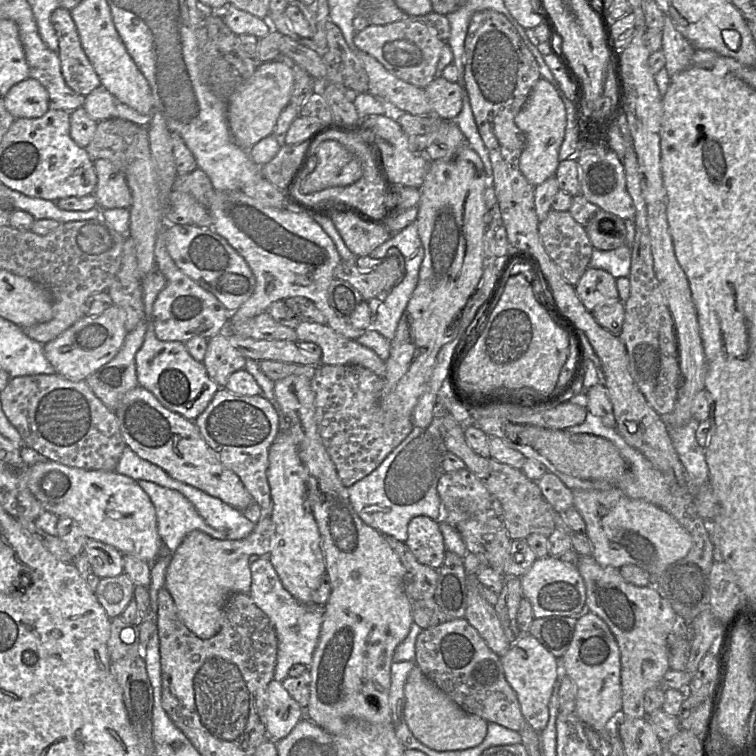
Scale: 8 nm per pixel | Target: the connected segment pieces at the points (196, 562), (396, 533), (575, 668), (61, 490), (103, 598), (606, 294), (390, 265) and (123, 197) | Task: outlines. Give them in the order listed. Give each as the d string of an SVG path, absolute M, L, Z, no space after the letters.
M268 513L254 525L253 531L239 540L220 540L211 537L200 530L189 532L178 548L172 553L171 561L166 570L165 587L173 597L178 615L186 627L201 639L208 639L216 635L223 624L223 607L228 597L233 593L250 593L251 571L249 557L257 554L267 556L273 548L274 524Z
M434 416L426 428L414 426L411 433L369 475L348 487L350 502L368 526L401 542L408 537L408 524L415 516L442 521L438 481L444 474L443 461L448 450L441 432L441 417Z
M585 611L578 618L570 645L561 658L562 674L568 676L576 686L575 715L588 727L598 733L611 733L612 724L621 715L621 659L618 643L607 624L596 614Z
M47 460L29 465L28 487L46 511L72 518L88 538L108 544L122 555L130 555L148 563L155 562L161 556L163 542L157 530L155 507L138 481L116 471L82 469Z
M125 573L100 579L96 597L110 619L122 614L134 599L134 588L134 582Z
M588 267L574 288L591 312L605 302L619 300L616 279L602 269Z
M386 257L383 262L369 272L363 273L356 262L341 261L334 269L335 279L347 281L362 297L369 301L387 291L400 281L400 265L397 257Z
M107 159L94 161L97 185L93 195L101 209L129 209L132 196L125 173Z

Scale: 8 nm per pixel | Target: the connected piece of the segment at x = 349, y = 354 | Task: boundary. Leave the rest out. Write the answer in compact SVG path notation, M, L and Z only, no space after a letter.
M301 321L295 329L298 342L313 342L322 350L323 365L360 365L384 377L385 361L374 351L336 333L327 324Z

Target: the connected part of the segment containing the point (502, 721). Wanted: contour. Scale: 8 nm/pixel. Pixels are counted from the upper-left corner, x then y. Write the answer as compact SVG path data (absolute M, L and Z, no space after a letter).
M465 617L449 620L429 629L423 629L416 639L414 661L423 674L465 712L477 715L487 722L499 724L513 731L519 732L523 728L526 720L522 715L517 695L504 676L500 657L489 648Z

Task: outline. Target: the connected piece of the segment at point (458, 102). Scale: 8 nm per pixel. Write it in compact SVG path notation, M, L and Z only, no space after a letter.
M443 77L424 88L432 113L443 120L455 120L462 111L464 88Z

